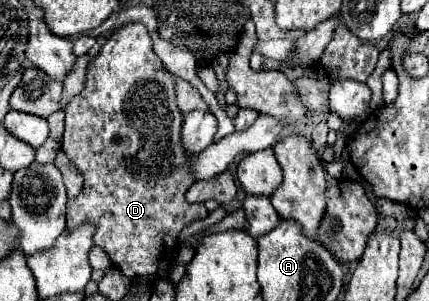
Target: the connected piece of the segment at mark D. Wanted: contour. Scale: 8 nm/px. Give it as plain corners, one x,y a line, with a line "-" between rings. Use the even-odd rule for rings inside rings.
127,24
121,26
119,30
115,30
107,42
103,44
103,48
99,50
99,54
89,62
87,66
87,76
85,76
85,86
83,90
67,104
65,108
65,134
63,134
63,152
67,154
67,158
77,166
77,170
83,174
85,182
83,182
83,190
77,198
67,202
67,230
75,230
81,224
91,224
95,226
95,234
93,234
93,242
97,246
101,246
111,264
119,268
119,272
123,272
127,278
137,278
137,276
149,276
151,282
155,280
163,280
169,276
169,268
173,262
173,256
177,252
177,244
179,244
179,232
193,220
197,218
205,218
209,212
203,204
189,204
185,200
185,192
191,186
191,182
187,182
187,178
183,178
183,162
187,162
187,158
191,158
189,154
183,154
181,148
181,124
183,124
183,116
179,114
179,108
175,104
175,86
173,86
173,76
163,68
163,64
159,62
157,54
151,48
151,38
147,34
147,28
143,24
-
141,146
145,148
145,162
139,158
139,150

